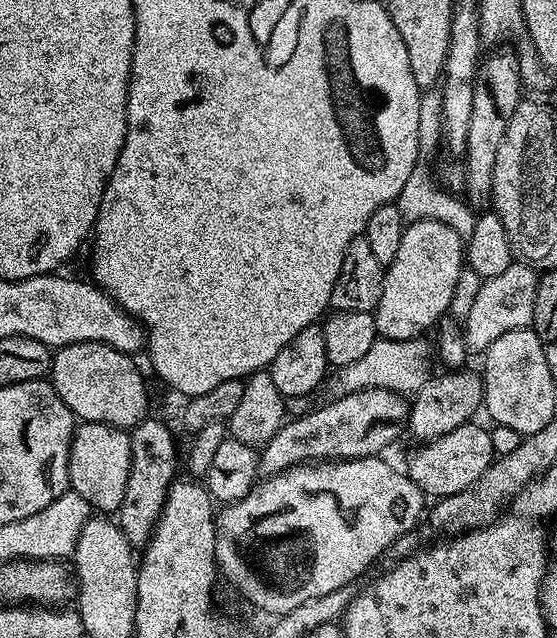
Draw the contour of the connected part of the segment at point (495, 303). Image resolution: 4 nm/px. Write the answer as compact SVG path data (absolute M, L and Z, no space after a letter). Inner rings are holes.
M514 261L498 277L484 280L482 289L478 289L478 298L470 313L462 320L462 338L469 352L482 353L502 333L510 333L514 329L531 328L534 317L534 297L538 275L533 268L524 263Z

